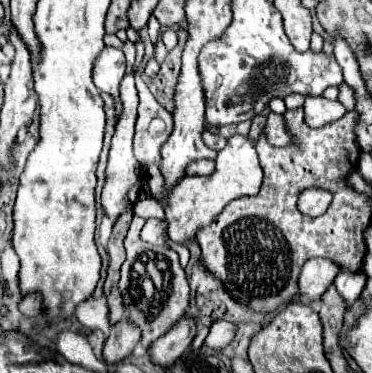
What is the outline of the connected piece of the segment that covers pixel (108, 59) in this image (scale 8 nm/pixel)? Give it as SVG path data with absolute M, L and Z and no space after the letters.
M104 47L104 51L98 55L98 59L94 63L94 85L100 91L110 93L114 97L116 115L120 115L120 111L122 111L118 87L124 77L124 69L126 69L124 53L122 53L122 49L114 49L114 47Z

